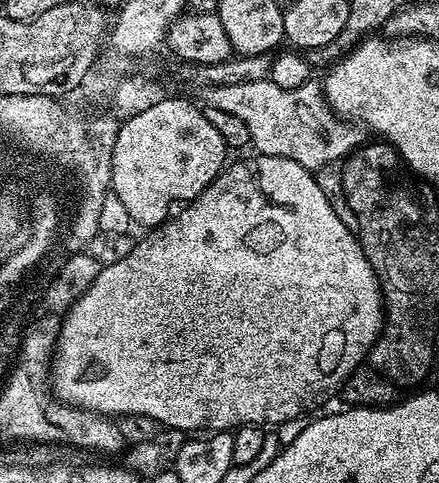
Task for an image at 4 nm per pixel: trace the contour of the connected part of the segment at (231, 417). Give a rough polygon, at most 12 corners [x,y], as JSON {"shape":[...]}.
{"shape":[[251,155],[63,314],[50,389],[169,429],[339,394],[384,296]]}

